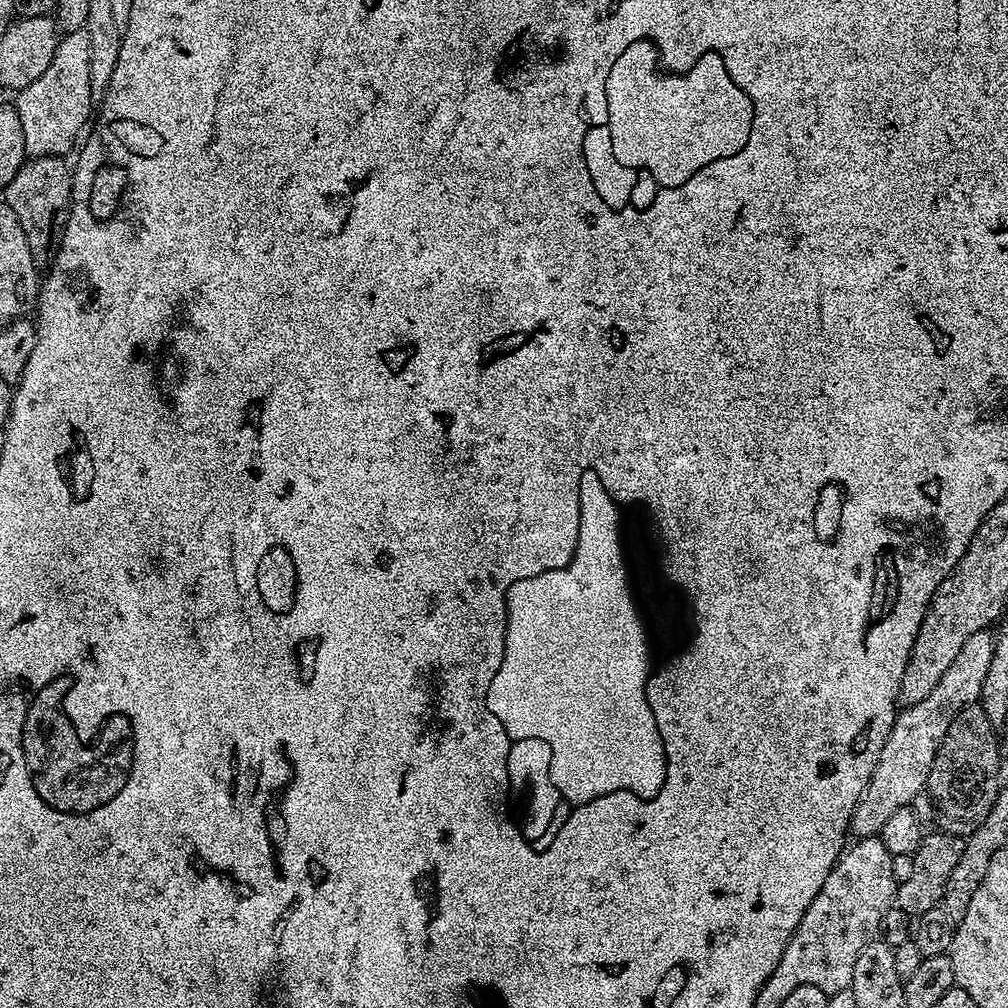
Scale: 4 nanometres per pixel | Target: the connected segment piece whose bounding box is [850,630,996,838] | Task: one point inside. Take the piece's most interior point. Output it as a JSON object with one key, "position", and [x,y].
{"position":[902,770]}

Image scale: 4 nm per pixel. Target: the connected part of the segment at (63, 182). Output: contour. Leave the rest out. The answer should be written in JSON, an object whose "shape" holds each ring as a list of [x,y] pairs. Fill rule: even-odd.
{"shape":[[[58,156],[25,159],[18,174],[14,174],[10,186],[6,186],[2,198],[10,206],[10,210],[14,210],[18,226],[22,226],[22,234],[26,234],[26,242],[30,242],[30,254],[37,258],[51,257],[64,234],[68,209],[73,207],[72,168],[69,161]]]}

